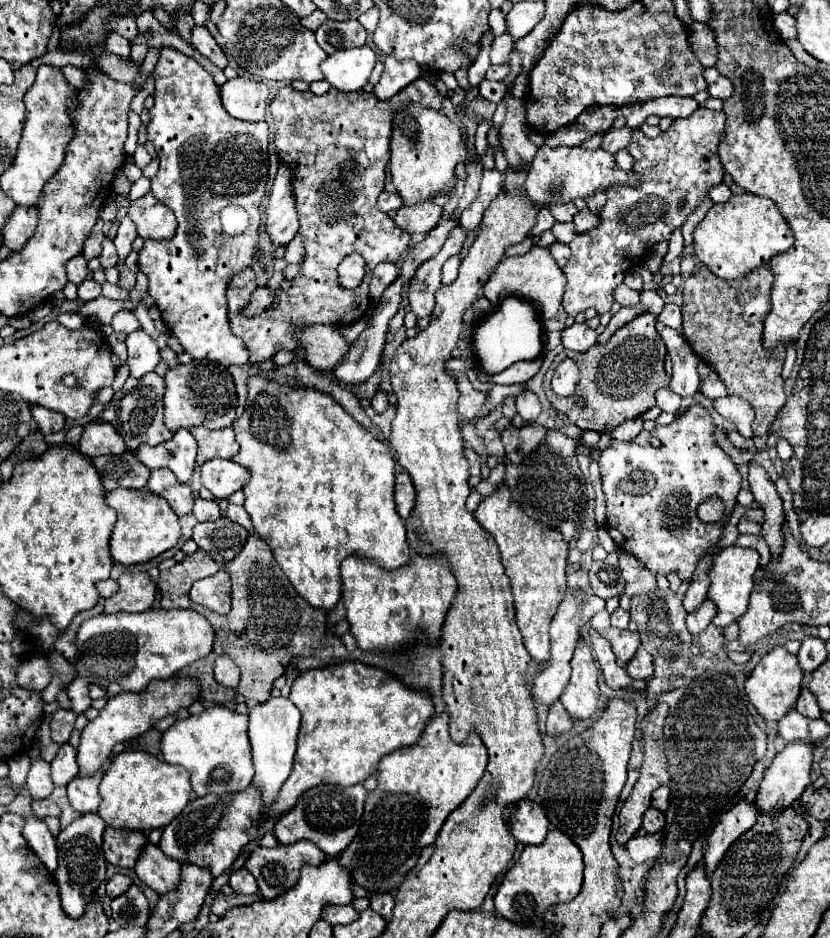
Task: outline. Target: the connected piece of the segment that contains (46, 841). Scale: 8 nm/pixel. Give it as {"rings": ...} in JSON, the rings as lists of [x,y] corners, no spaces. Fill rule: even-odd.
{"rings":[[[28,817],[24,823],[24,839],[32,847],[32,851],[40,857],[40,861],[46,865],[50,873],[56,873],[58,869],[58,855],[56,855],[56,845],[54,845],[54,835],[46,827],[46,823],[38,817]]]}

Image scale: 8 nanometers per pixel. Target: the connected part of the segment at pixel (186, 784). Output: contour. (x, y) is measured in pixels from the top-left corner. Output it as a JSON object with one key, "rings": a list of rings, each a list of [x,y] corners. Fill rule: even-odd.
{"rings":[[[146,751],[118,753],[100,781],[102,803],[98,815],[114,829],[152,831],[166,827],[190,801],[190,773],[178,765],[160,761]]]}

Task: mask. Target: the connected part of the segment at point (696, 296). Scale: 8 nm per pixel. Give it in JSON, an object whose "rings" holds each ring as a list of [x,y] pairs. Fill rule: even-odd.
{"rings":[[[702,267],[684,285],[684,337],[694,353],[722,377],[728,393],[740,395],[754,407],[754,437],[768,437],[770,425],[786,403],[784,381],[780,377],[786,355],[785,345],[780,343],[773,350],[762,347],[762,323],[770,311],[772,281],[774,275],[768,267],[754,269],[754,273],[742,281],[724,281],[710,269]]]}

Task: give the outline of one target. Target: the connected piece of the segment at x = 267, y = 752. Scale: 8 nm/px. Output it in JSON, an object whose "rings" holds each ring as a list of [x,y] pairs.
{"rings":[[[276,697],[252,707],[248,717],[250,717],[248,735],[252,743],[252,761],[256,769],[252,785],[260,791],[262,803],[270,805],[276,799],[282,783],[286,781],[292,769],[292,759],[296,753],[296,735],[300,729],[300,711],[294,707],[290,699]]]}

